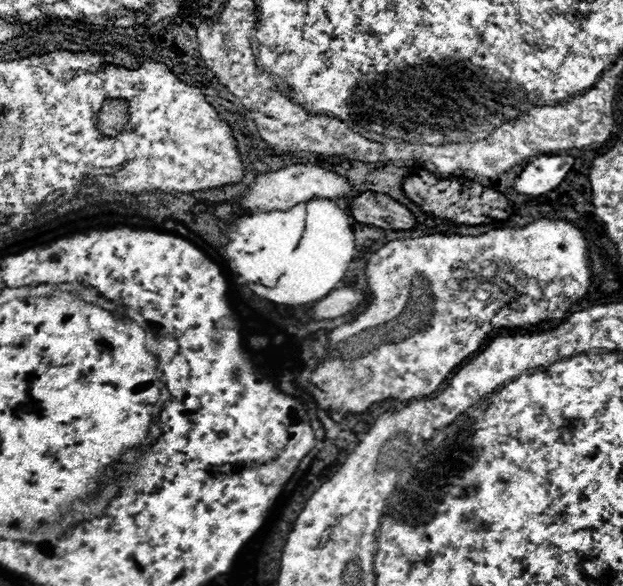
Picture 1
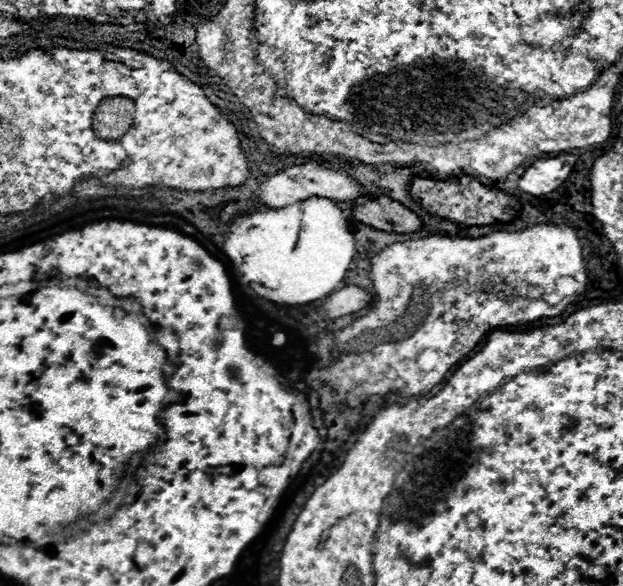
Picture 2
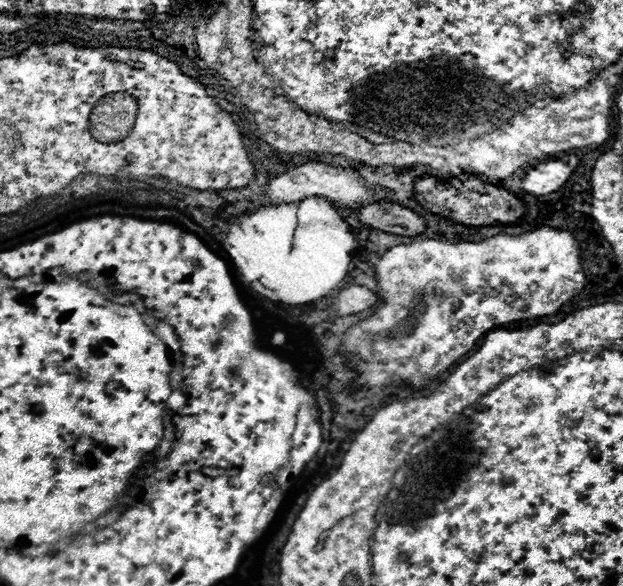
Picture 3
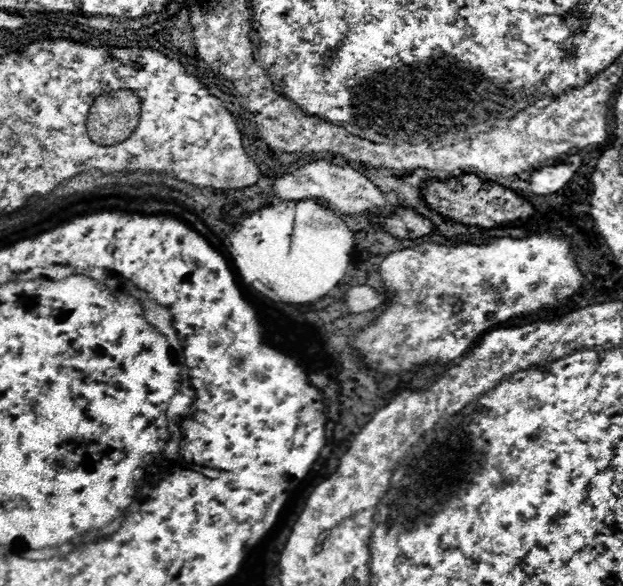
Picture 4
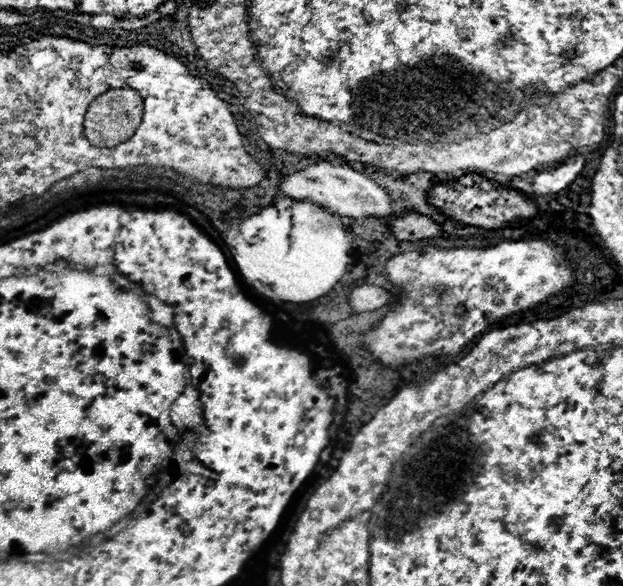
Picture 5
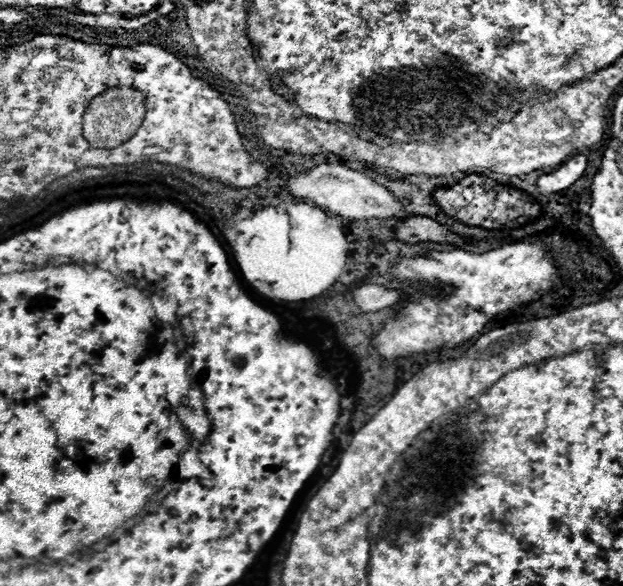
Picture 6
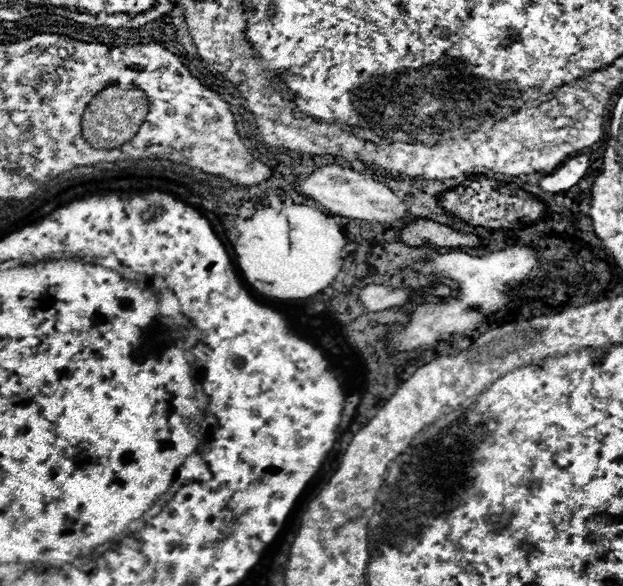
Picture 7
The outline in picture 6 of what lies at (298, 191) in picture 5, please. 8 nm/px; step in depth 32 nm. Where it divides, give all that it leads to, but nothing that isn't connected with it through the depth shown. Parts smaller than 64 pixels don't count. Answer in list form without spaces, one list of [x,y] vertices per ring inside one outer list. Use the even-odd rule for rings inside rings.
[[[320,164],[310,168],[308,172],[296,174],[292,176],[286,186],[284,186],[294,198],[308,198],[314,204],[322,206],[324,210],[344,216],[344,218],[352,218],[352,220],[368,220],[368,218],[402,218],[404,210],[400,206],[400,202],[378,182],[374,182],[372,178],[364,176],[362,172],[356,172],[348,166],[342,164]]]

